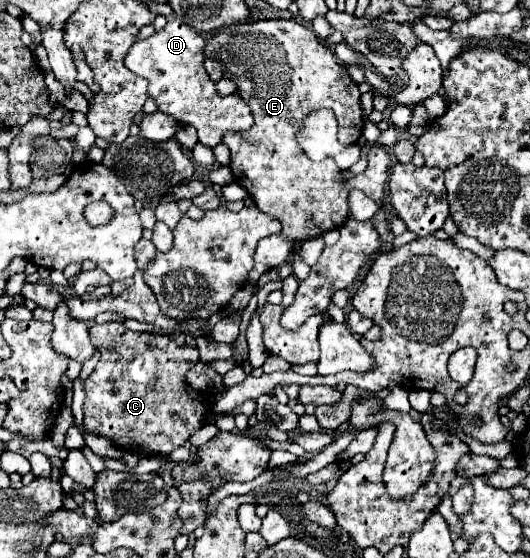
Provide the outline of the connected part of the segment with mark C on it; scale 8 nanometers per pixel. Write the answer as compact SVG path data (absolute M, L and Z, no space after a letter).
M111 321L103 325L93 325L89 329L91 341L95 347L101 349L101 359L95 371L85 381L85 419L83 427L97 435L107 437L113 445L125 451L135 451L137 455L169 455L173 449L181 447L191 433L201 429L207 413L211 411L211 403L215 399L215 391L199 391L193 389L185 375L199 363L199 351L195 345L177 345L167 335L153 335L153 333L133 333L125 331L123 323Z

